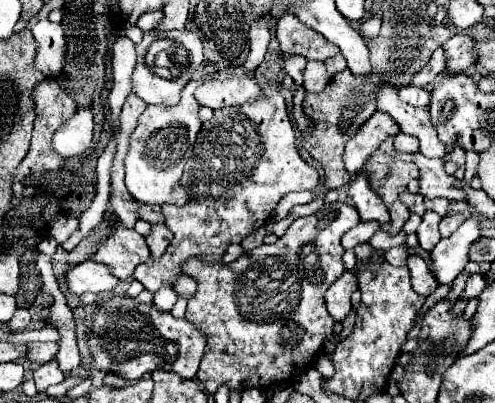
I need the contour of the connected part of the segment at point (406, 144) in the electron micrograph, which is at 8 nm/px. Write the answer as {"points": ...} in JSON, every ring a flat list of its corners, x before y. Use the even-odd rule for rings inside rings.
{"points":[[399,133,399,135,395,137,393,147,395,147,397,151,401,151,401,153,417,153,417,151,419,151,419,141,417,141,417,137]]}

